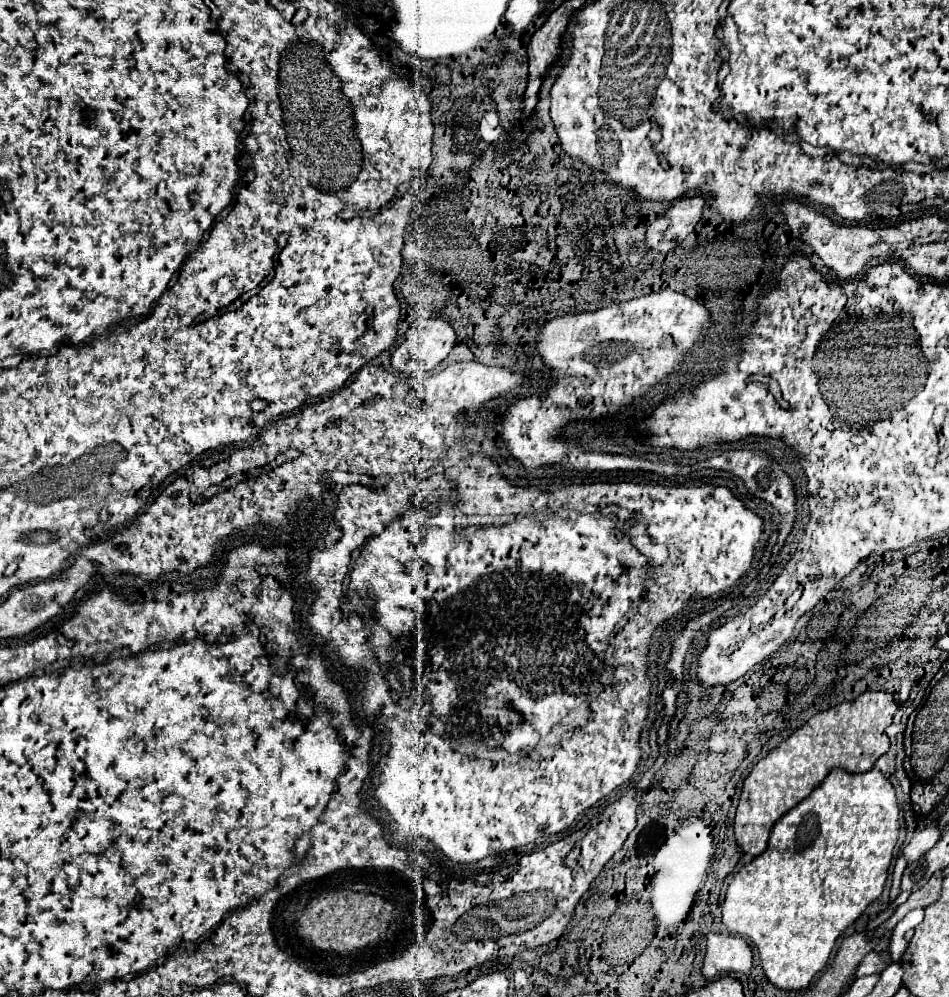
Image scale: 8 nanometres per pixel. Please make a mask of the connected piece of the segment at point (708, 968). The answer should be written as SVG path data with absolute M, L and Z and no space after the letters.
M708 933L702 965L702 975L706 979L716 979L716 975L728 973L750 973L750 969L752 949L742 937Z

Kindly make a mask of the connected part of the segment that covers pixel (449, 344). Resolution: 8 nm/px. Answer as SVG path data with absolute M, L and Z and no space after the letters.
M418 319L402 343L392 349L390 363L396 371L422 375L448 357L456 343L454 329L442 319Z

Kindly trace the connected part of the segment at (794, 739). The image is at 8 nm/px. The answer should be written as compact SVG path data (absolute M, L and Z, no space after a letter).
M864 691L858 699L830 707L828 711L812 715L800 729L796 729L786 741L772 749L762 761L754 765L744 779L742 795L736 809L734 831L740 849L756 857L766 849L766 841L774 823L808 797L820 781L834 767L842 767L850 773L866 773L874 767L876 759L890 747L886 727L892 723L898 705L888 691Z

